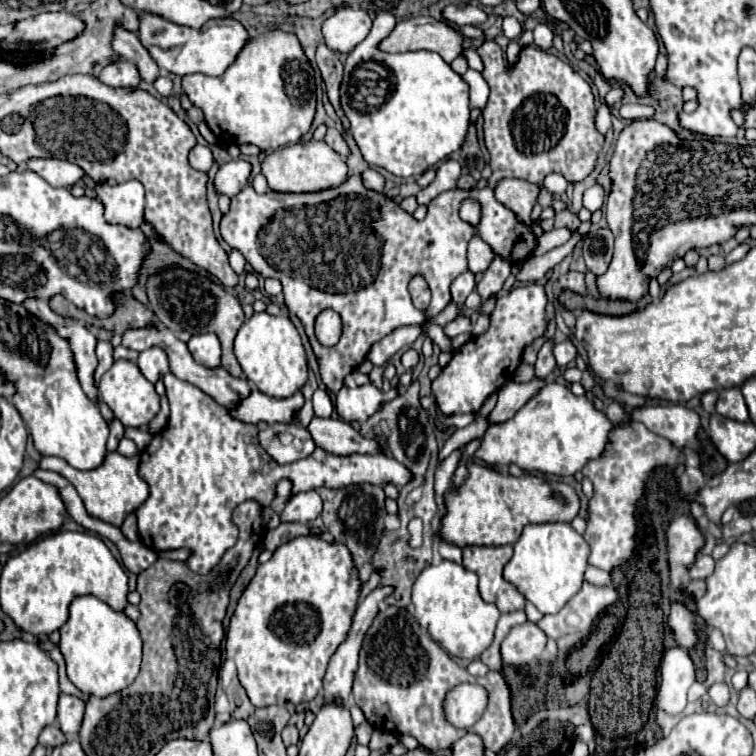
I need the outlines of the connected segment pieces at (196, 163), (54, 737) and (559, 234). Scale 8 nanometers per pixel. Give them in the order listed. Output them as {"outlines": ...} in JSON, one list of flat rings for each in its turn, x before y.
{"outlines":[[[195,145,189,153,189,165,197,171,209,171,213,165,213,155,211,149,205,145]],[[57,725,45,727,45,729,41,731,41,735,39,735,39,743,41,743,43,747,47,747,47,749,59,747,59,745,65,743,65,741,67,741,67,737,63,735,63,731,61,731]],[[561,227,561,229,553,229,549,233,543,233,539,239,537,239,537,247,535,247,535,255,545,255,547,251,567,243,571,239,573,231,567,229,567,227]]]}

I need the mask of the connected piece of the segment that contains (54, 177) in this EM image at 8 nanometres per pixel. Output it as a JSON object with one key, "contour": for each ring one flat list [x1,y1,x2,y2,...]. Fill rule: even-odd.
{"contour":[[31,159,27,161,27,169,41,175,53,187,73,187,85,175,81,167,63,159]]}

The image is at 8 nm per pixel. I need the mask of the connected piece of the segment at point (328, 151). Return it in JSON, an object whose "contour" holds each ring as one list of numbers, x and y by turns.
{"contour":[[325,141,295,143,273,151,263,159,263,175,273,191,281,193,311,193,337,187,347,179,347,165,341,155,337,155]]}

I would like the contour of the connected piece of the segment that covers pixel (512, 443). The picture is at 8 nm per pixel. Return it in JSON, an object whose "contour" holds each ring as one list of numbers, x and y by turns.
{"contour":[[551,383,545,385,539,395,535,395,513,419,507,419,505,423,491,425,485,435,481,437,481,443,475,451,475,457,489,463,489,465,519,465,523,471,539,471,539,473,551,473,551,475,575,475,585,467,587,461,597,459,603,453,603,447,609,441,609,431,613,429,613,423,607,419,603,411,597,411,593,403,583,395,573,395,565,385]]}

